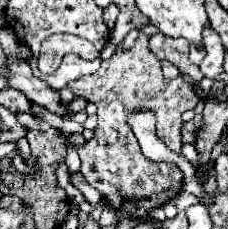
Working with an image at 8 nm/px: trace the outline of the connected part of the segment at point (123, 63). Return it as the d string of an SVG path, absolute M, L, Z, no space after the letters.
M139 33L133 47L117 47L113 57L103 61L97 73L79 77L67 85L73 89L75 95L87 97L87 101L95 103L99 117L93 139L79 149L81 173L87 183L103 195L107 205L125 213L141 213L161 207L181 191L183 183L183 175L179 175L177 165L163 161L159 163L143 157L141 147L131 127L127 125L127 115L133 107L153 109L157 115L157 137L171 151L181 151L181 113L193 109L199 101L193 87L181 77L173 81L163 79L161 61L153 53L149 53L147 41L149 37L145 33Z

